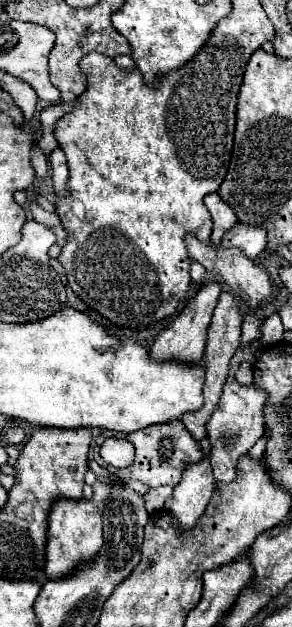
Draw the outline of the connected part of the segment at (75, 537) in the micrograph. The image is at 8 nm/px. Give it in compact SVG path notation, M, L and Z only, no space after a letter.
M94 484L92 500L56 500L48 514L48 532L46 532L46 566L44 572L48 578L62 578L88 560L92 560L102 546L102 512L98 500L106 502L108 494L106 484Z

